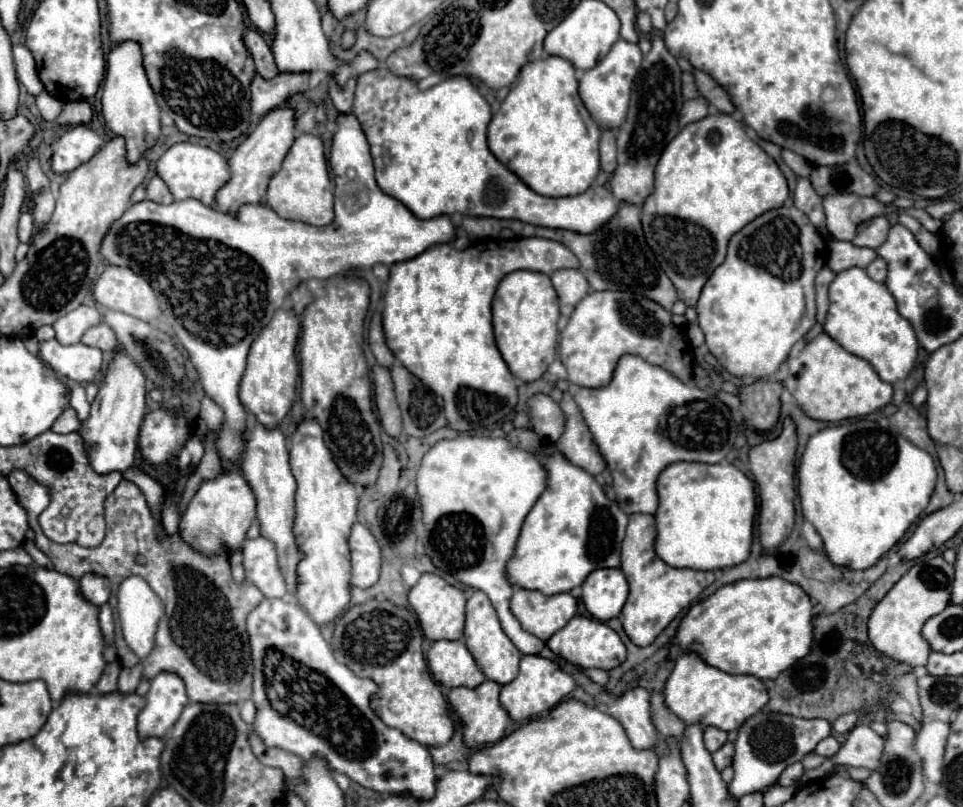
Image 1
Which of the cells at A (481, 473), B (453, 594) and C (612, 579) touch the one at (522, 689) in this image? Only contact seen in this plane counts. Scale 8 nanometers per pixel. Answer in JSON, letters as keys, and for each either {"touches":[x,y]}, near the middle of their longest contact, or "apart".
{"A":{"touches":[529,653]},"B":"apart","C":"apart"}

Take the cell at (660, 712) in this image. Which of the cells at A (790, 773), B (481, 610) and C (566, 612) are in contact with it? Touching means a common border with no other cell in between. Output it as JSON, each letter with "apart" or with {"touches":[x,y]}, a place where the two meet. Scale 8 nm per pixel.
{"A":"apart","B":"apart","C":"apart"}

